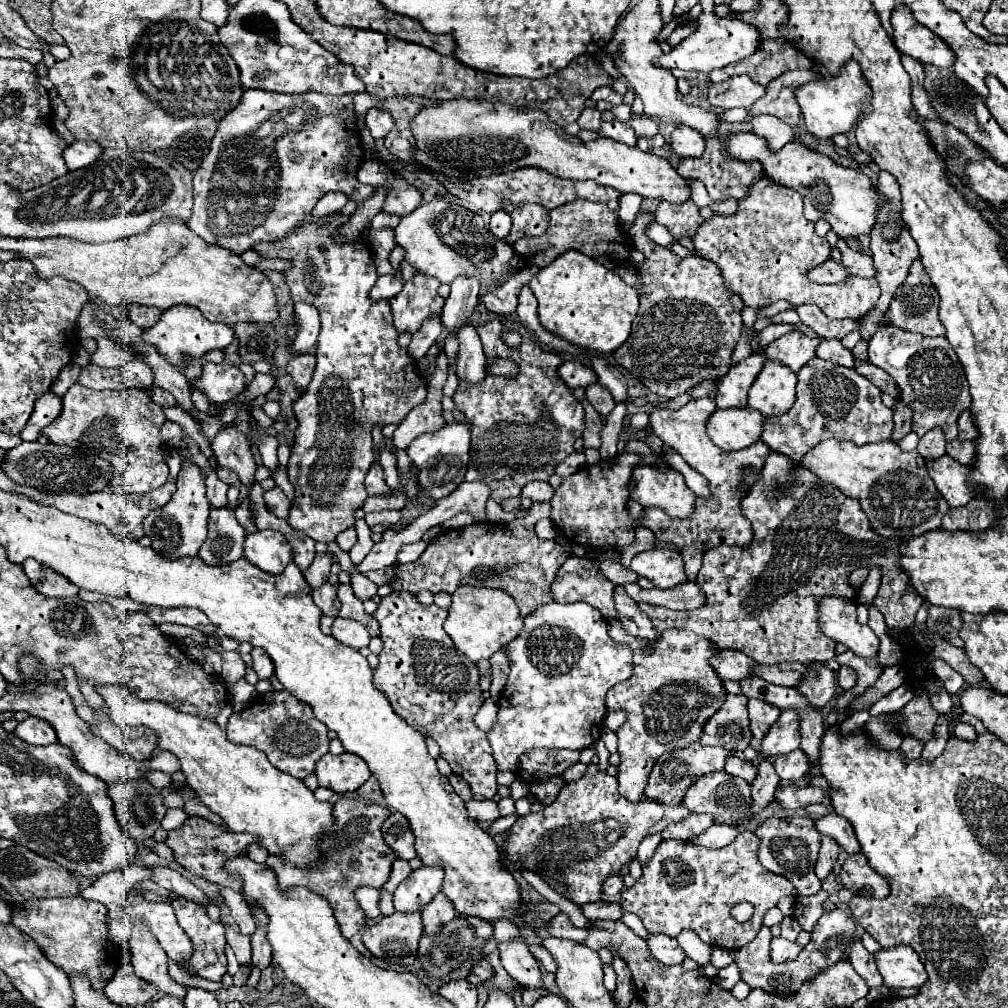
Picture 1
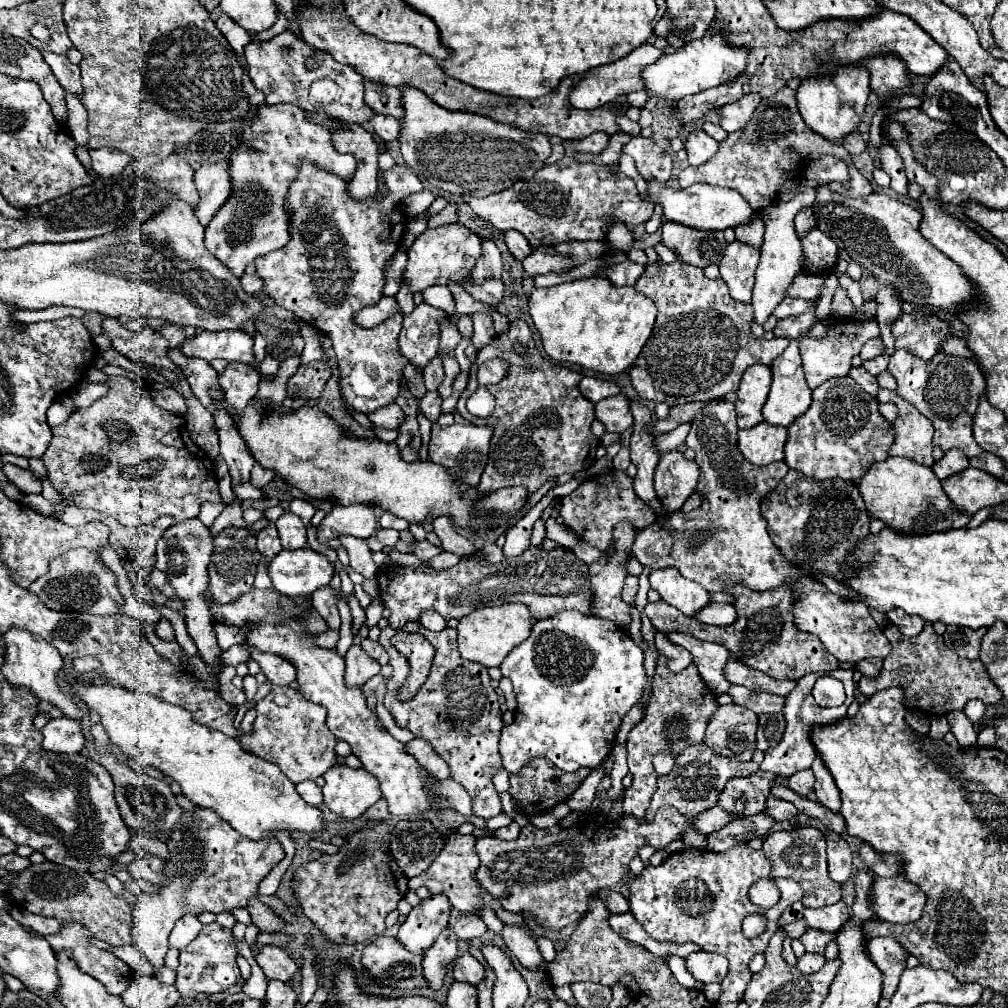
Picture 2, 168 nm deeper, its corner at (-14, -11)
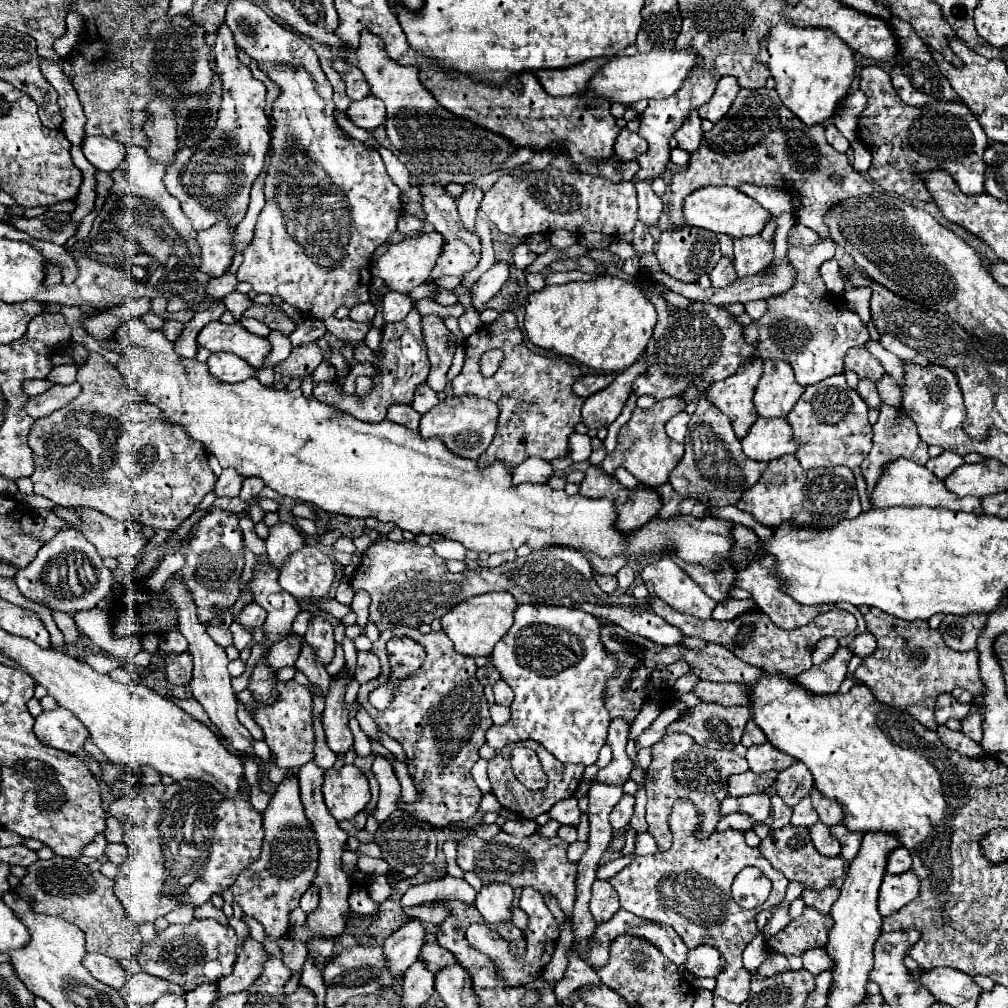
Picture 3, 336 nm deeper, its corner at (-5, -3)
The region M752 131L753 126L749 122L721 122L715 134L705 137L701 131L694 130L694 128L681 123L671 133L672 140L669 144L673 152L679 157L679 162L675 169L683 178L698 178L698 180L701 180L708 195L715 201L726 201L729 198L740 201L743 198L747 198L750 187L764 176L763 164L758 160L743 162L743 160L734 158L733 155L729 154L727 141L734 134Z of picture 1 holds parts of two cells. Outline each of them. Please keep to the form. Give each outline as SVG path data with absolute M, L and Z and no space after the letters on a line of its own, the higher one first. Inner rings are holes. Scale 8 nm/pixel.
M721 122L715 134L705 137L705 150L703 154L699 155L699 157L679 158L679 162L675 169L683 178L698 178L698 180L701 180L708 195L715 201L726 201L729 198L740 201L743 198L747 198L750 187L764 176L763 164L758 160L743 162L743 160L734 158L733 155L729 154L729 145L727 145L727 141L729 141L729 137L733 137L734 134L752 131L753 126L749 122Z
M684 124L677 125L671 133L669 144L679 158L699 157L705 150L705 136L701 131L694 130Z

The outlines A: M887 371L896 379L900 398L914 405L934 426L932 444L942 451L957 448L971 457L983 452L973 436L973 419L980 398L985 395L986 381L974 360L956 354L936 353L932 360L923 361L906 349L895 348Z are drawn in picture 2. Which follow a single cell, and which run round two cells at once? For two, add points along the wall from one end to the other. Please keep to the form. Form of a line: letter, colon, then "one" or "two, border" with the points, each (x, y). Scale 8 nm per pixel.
A: one

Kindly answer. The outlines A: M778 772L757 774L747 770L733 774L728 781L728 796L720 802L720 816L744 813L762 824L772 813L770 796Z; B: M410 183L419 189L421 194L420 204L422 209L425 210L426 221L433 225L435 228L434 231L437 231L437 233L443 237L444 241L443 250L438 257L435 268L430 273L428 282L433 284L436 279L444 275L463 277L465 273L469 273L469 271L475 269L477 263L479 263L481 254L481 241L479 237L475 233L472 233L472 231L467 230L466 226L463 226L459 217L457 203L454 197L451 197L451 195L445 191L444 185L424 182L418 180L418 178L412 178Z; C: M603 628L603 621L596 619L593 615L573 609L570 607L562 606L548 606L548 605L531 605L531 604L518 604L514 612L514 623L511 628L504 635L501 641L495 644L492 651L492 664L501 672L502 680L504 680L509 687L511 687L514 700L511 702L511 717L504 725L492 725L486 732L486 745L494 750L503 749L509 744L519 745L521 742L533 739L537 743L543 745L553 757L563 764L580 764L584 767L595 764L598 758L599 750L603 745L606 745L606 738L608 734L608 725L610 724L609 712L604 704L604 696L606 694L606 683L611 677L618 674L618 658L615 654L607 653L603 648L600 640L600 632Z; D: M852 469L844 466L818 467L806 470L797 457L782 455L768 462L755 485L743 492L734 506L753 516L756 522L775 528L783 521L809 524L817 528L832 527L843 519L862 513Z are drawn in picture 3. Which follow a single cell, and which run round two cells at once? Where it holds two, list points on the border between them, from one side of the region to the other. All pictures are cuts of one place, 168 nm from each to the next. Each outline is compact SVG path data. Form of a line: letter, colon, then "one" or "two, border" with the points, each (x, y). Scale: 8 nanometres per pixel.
A: two, border (768, 792), (748, 794), (728, 796)
B: one
C: one
D: one

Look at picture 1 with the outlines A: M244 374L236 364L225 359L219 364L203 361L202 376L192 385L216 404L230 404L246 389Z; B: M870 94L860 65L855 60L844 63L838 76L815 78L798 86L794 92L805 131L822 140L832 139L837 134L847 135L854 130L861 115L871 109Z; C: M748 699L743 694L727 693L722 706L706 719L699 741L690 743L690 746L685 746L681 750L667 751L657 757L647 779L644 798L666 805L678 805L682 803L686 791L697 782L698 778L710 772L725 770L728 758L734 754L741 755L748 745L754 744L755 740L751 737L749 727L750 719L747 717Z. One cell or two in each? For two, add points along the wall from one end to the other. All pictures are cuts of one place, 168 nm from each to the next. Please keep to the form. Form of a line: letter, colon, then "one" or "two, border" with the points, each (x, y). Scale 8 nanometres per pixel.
A: one
B: one
C: two, border (698, 741), (703, 744), (720, 746), (733, 754)

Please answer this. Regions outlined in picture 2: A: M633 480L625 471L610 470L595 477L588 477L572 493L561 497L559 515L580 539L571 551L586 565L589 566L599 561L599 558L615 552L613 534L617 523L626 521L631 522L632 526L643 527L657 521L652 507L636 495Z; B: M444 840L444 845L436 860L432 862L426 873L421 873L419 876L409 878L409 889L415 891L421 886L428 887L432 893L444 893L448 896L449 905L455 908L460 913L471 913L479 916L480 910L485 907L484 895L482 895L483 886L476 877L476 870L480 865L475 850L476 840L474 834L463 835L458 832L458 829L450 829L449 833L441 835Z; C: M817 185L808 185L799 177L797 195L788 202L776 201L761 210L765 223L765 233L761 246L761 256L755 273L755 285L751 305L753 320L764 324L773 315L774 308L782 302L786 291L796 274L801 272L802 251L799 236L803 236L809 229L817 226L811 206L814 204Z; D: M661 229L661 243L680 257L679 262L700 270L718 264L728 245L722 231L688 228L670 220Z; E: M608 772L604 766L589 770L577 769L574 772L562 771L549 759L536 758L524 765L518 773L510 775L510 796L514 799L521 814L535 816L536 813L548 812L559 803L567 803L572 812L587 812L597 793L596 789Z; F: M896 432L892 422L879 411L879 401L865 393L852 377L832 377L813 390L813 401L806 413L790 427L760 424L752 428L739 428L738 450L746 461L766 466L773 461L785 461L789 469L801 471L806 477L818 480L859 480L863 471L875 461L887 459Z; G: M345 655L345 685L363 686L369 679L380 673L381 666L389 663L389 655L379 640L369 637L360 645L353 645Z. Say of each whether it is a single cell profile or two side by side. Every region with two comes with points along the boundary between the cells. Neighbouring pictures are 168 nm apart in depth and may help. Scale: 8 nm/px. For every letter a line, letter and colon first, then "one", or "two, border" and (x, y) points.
A: two, border (580, 540), (585, 540), (597, 547), (605, 555)
B: one
C: two, border (810, 207), (802, 207), (794, 216), (794, 230), (799, 235)
D: one
E: two, border (590, 770), (577, 786), (565, 802)
F: two, border (787, 428), (786, 440), (783, 446), (783, 460)
G: two, border (360, 644), (370, 656), (381, 665)

